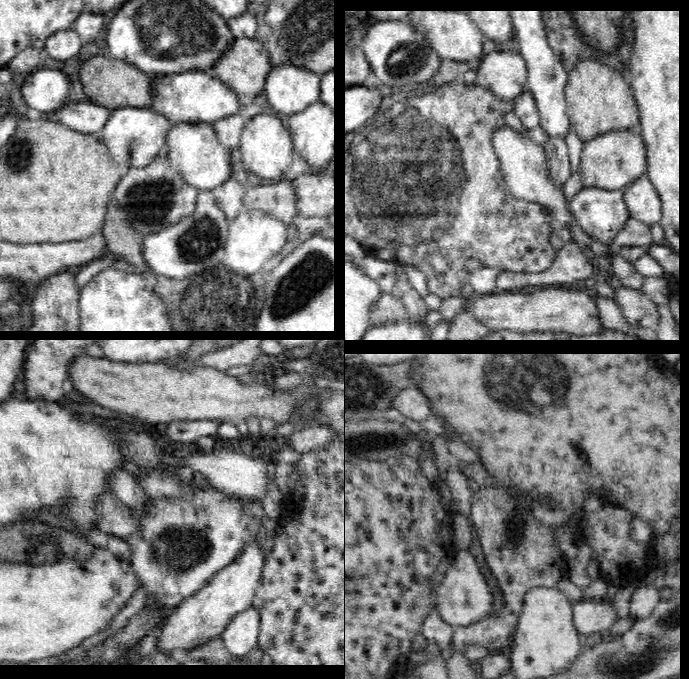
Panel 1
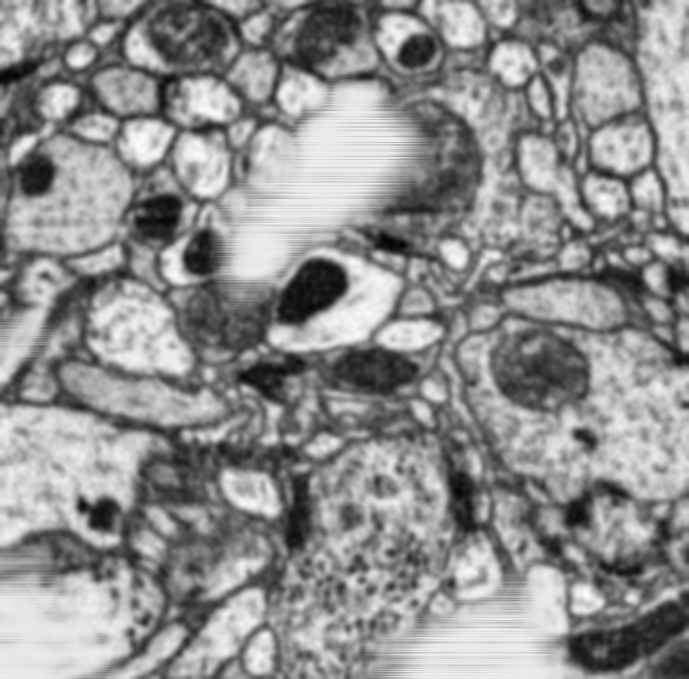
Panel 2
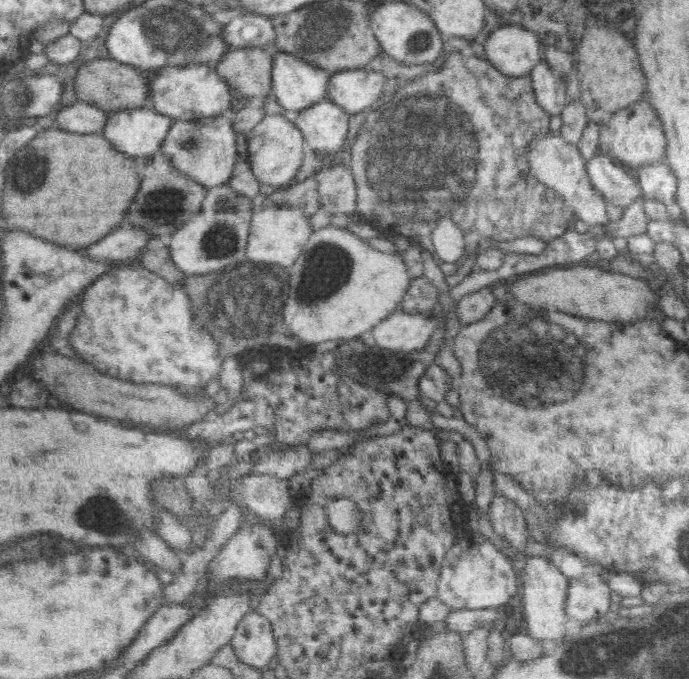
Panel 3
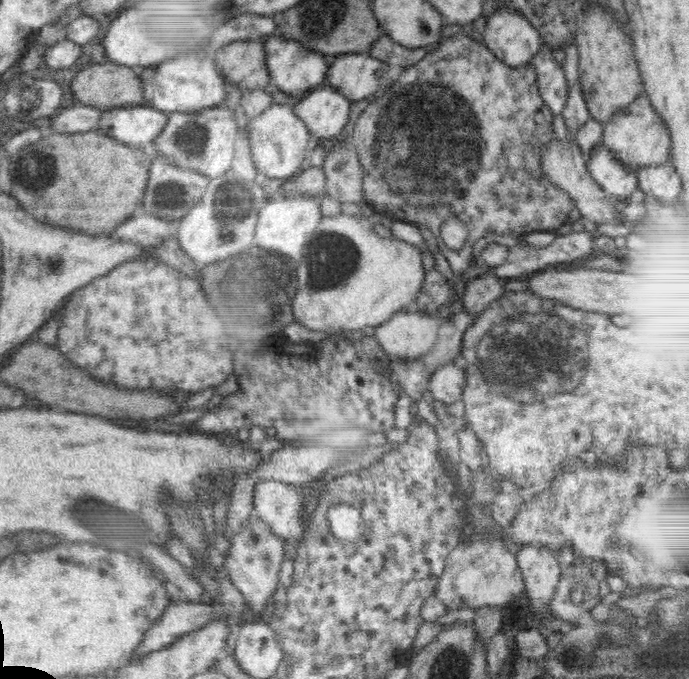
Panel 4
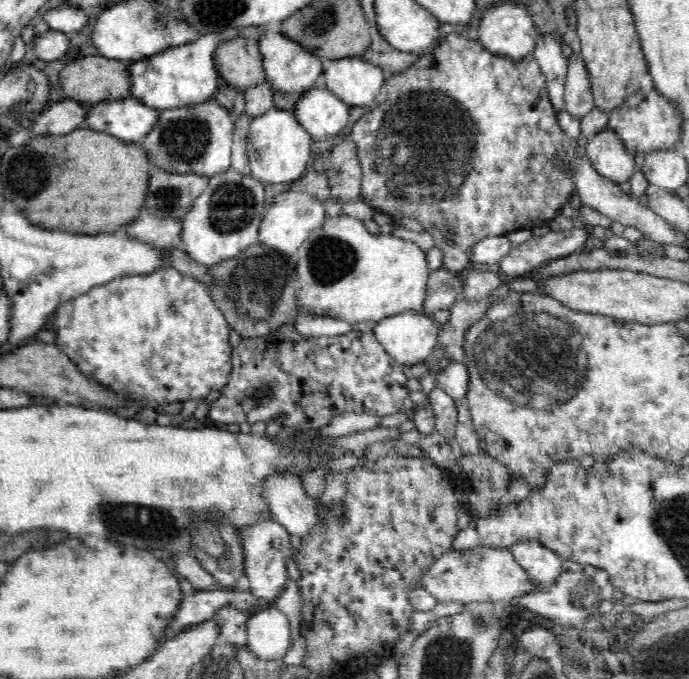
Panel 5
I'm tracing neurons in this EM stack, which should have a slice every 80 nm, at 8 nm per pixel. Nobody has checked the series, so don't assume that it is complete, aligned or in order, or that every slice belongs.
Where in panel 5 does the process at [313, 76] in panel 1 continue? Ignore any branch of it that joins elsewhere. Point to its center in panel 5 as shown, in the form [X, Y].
[291, 68]

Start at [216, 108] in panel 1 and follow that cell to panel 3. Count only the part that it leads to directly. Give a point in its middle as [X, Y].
[190, 91]

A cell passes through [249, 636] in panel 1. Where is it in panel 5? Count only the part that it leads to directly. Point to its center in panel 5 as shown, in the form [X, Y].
[268, 636]

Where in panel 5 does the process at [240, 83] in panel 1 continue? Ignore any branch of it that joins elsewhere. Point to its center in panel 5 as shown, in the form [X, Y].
[239, 63]

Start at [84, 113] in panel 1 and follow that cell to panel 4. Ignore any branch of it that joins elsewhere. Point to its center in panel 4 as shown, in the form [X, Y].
[78, 119]

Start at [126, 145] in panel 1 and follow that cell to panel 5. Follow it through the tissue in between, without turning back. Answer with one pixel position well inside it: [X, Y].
[127, 119]

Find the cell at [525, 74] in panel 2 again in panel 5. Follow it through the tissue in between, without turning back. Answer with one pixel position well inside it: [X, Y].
[506, 29]

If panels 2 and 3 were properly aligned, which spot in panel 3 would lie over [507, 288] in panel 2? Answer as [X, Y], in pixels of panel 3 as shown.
[502, 282]

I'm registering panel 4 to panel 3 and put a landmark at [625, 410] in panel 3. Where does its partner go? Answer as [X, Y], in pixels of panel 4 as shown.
[625, 396]

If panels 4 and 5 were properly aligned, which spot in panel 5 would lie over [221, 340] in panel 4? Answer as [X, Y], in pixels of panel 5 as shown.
[219, 344]

